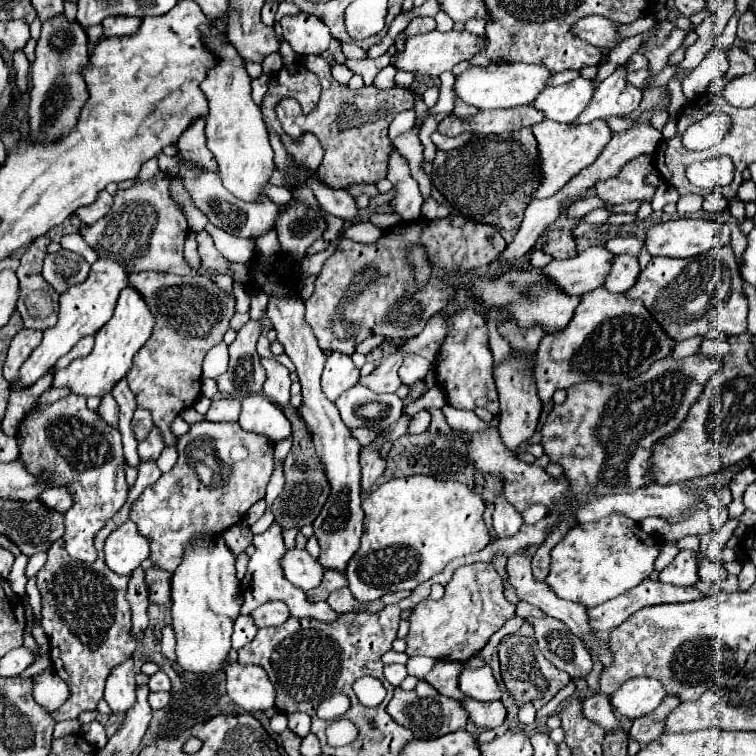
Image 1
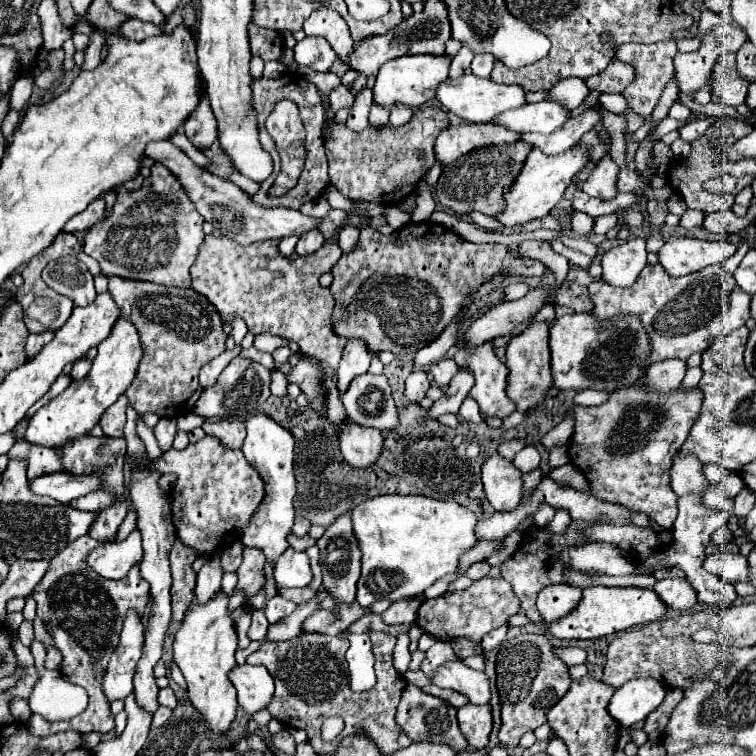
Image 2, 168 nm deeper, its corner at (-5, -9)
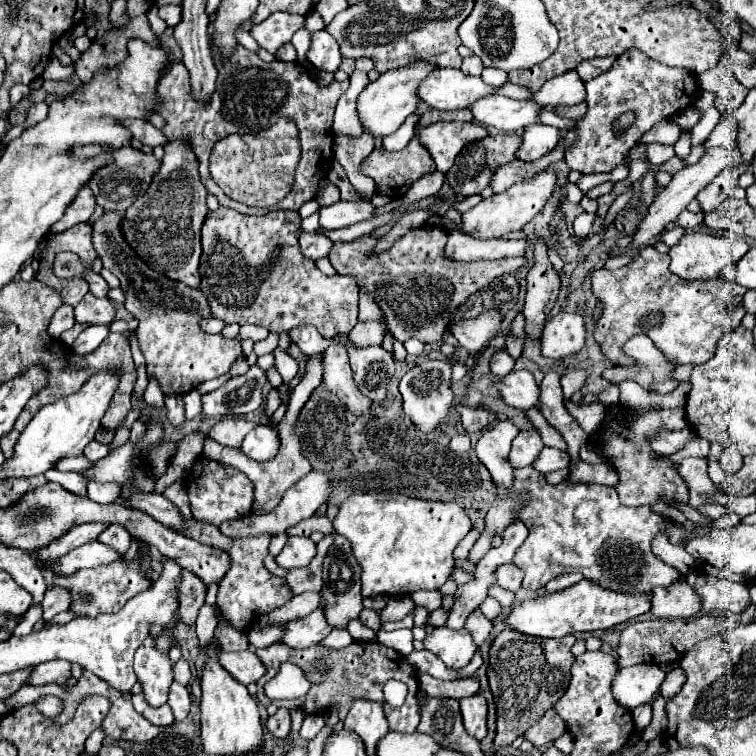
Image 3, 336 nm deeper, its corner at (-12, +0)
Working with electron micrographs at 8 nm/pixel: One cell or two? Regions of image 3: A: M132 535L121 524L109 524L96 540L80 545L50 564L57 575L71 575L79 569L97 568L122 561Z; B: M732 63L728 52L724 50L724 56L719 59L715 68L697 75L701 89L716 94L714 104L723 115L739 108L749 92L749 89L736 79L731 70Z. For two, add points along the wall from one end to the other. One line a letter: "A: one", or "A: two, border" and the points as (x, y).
A: two, border (96, 539), (107, 543), (121, 555)
B: one

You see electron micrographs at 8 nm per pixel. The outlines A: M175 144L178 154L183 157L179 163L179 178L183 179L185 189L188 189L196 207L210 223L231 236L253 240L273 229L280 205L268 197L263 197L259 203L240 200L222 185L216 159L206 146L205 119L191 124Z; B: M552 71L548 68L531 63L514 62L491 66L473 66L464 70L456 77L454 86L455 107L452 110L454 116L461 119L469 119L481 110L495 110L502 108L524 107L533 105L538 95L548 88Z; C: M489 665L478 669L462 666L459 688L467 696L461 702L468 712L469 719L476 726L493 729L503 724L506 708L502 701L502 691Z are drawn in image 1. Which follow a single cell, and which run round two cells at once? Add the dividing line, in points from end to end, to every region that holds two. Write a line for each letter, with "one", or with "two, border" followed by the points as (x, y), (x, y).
A: two, border (182, 159), (193, 166), (199, 166), (216, 172)
B: two, border (454, 89), (464, 101), (480, 110)
C: two, border (467, 697), (469, 696), (480, 701), (500, 701)

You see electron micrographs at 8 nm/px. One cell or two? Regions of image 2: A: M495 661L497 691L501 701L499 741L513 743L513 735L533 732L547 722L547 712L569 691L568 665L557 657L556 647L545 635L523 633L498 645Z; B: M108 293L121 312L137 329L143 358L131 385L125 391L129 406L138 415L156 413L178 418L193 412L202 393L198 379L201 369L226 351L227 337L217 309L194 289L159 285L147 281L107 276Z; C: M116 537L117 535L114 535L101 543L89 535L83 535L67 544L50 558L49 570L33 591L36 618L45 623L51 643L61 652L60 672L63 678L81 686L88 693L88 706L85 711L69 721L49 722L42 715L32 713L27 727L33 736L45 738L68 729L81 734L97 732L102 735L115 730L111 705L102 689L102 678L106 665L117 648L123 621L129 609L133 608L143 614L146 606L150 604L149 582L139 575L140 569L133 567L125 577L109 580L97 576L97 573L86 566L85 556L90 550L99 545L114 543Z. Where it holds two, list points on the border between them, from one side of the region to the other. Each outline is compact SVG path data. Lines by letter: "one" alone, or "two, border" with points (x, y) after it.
A: one
B: one
C: one

